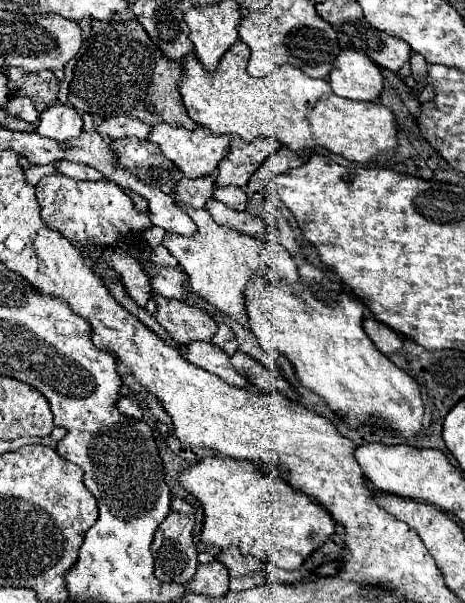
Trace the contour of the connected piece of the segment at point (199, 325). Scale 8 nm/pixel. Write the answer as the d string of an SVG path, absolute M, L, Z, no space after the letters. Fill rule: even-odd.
M154 291L150 297L158 307L156 321L168 331L168 335L176 343L186 345L190 341L210 341L216 333L214 319L204 311L176 299L164 299Z

